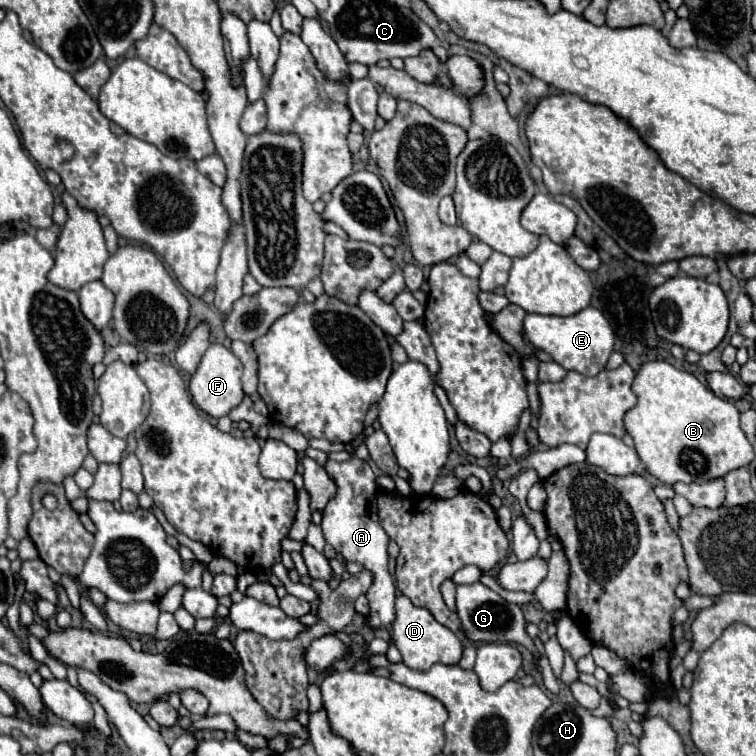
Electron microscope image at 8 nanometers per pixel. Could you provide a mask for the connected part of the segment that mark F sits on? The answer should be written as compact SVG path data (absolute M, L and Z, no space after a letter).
M211 345L201 363L199 363L199 369L197 373L191 377L191 395L193 395L193 401L211 417L219 419L223 415L227 415L233 407L237 407L241 401L243 401L243 389L241 389L241 373L243 373L243 365L241 361L223 345Z

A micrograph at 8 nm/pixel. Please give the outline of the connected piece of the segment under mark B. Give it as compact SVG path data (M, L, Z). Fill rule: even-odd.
M647 361L639 367L631 389L637 395L637 405L625 413L625 431L631 435L637 455L645 463L647 471L659 481L667 485L677 481L701 483L707 479L723 477L731 469L739 469L751 463L753 447L739 427L737 407L731 401L717 397L695 375L677 369L667 361Z

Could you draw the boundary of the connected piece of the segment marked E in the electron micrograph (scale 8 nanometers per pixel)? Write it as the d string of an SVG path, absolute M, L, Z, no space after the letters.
M587 307L569 317L549 317L549 315L525 315L523 321L525 339L537 347L547 351L553 361L557 361L567 371L579 371L583 375L597 375L603 371L611 351L613 351L613 329L603 313L595 307Z

